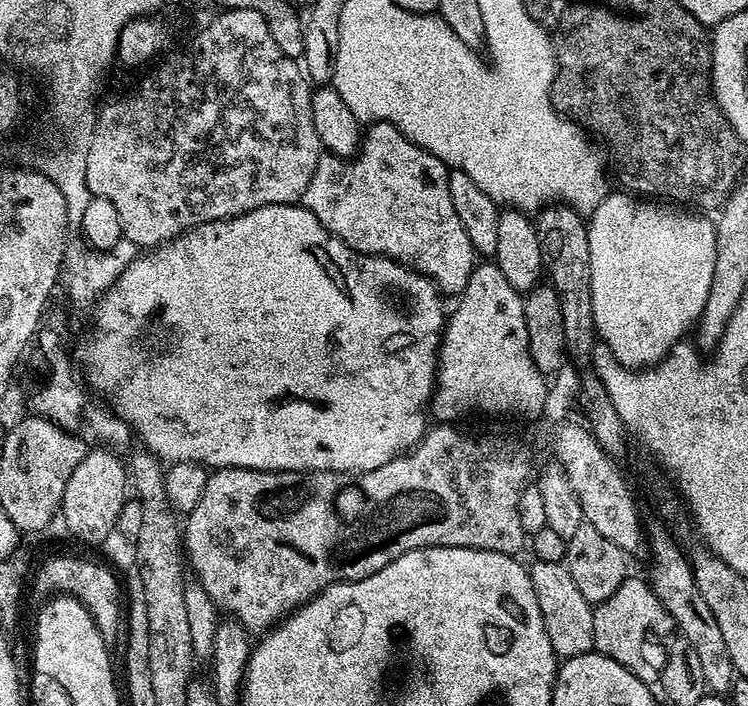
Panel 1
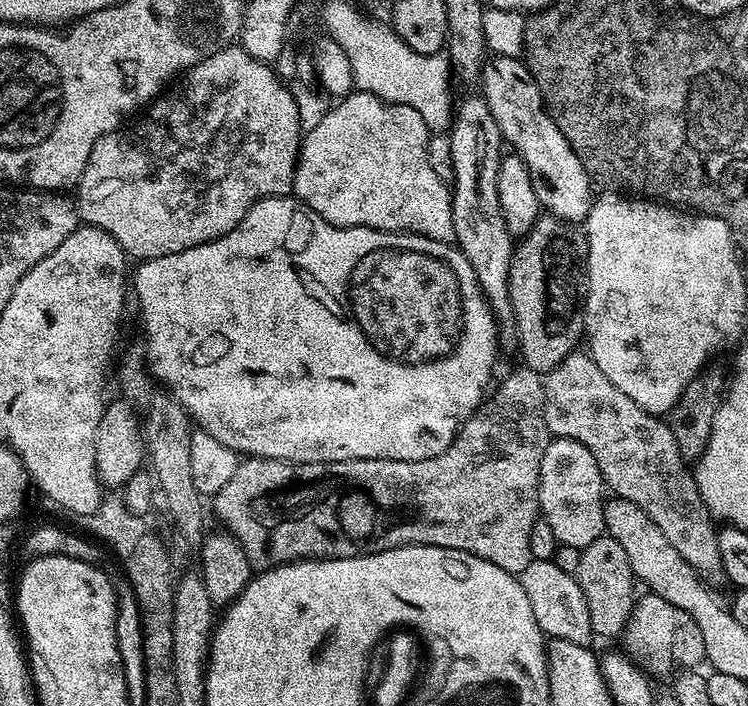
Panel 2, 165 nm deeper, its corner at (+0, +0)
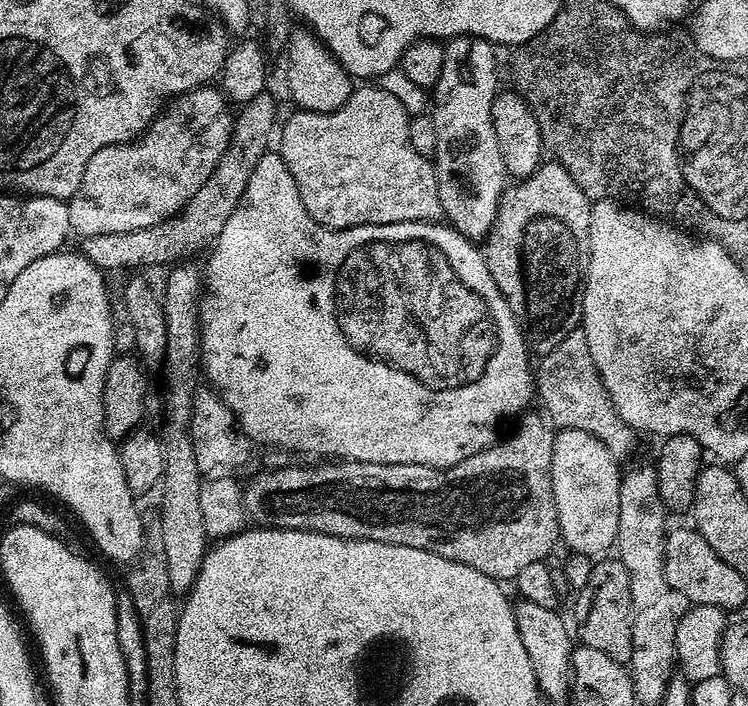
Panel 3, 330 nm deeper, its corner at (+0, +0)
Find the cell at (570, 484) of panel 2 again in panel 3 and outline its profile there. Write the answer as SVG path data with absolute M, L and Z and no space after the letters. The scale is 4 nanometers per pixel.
M563 428L557 431L552 438L552 460L548 464L548 480L550 481L550 507L556 512L556 527L561 541L564 540L573 552L581 552L587 556L596 558L608 547L610 549L616 543L618 534L617 485L618 471L612 460L602 458L609 457L609 450L602 441L594 438L590 440L584 436L584 430Z

